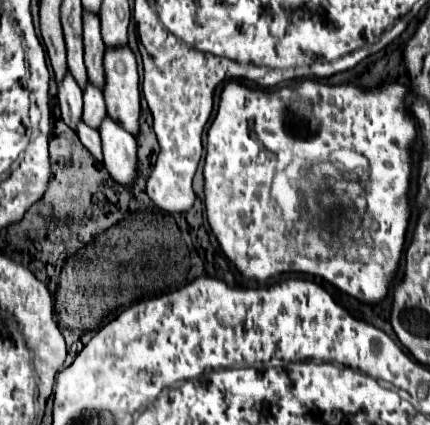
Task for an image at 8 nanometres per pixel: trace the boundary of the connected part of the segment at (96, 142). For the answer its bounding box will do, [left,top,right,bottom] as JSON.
[78,122,102,162]

